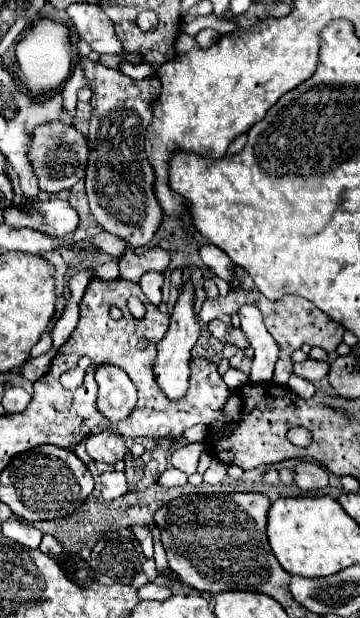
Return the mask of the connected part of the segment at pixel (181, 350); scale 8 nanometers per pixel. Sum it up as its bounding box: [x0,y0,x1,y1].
[154,280,200,400]

